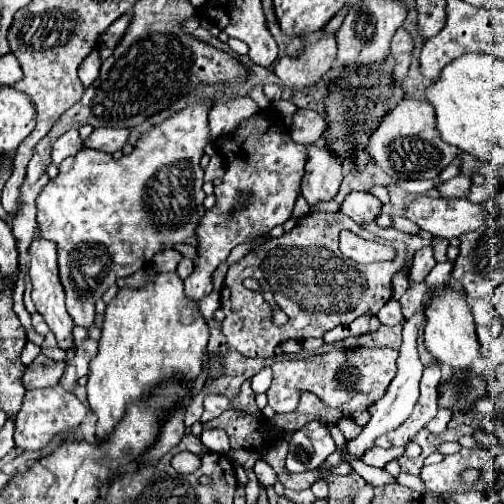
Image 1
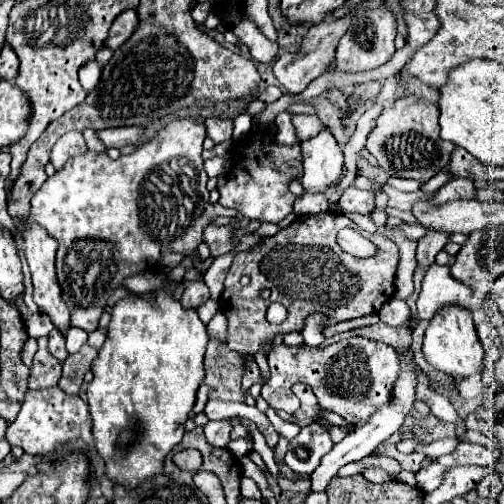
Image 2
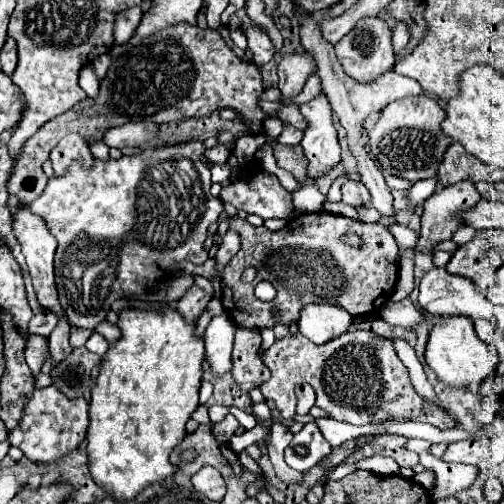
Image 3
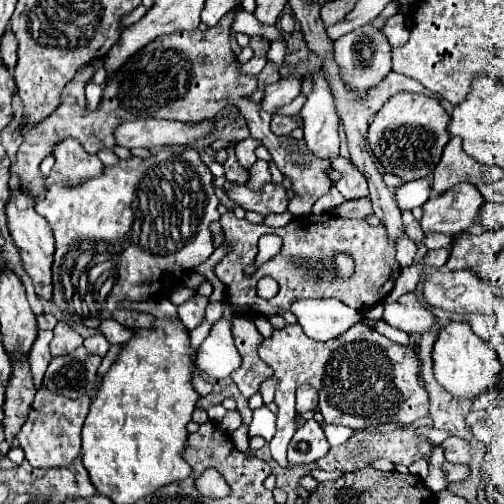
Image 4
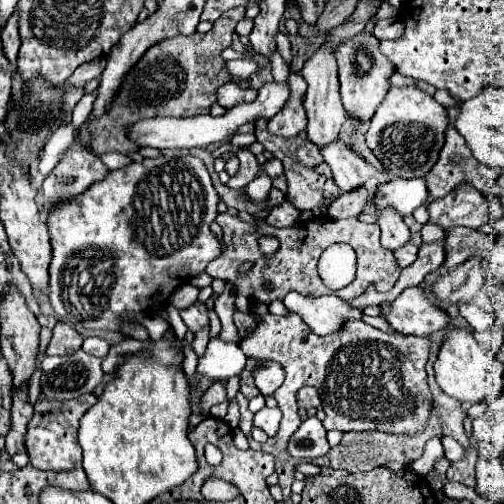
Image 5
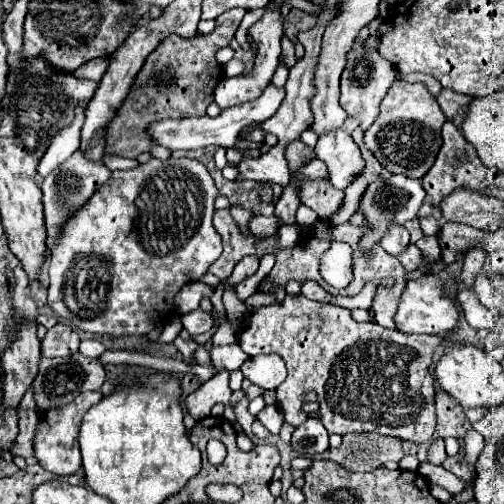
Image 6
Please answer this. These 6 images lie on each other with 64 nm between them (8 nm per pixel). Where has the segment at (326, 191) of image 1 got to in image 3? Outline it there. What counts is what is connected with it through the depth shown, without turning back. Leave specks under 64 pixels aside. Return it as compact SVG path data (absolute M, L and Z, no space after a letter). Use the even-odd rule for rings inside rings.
M320 92L314 100L302 104L300 112L308 122L308 128L304 130L304 138L300 142L310 162L308 174L312 178L320 178L324 170L340 162L340 144L332 122L332 106L326 94Z

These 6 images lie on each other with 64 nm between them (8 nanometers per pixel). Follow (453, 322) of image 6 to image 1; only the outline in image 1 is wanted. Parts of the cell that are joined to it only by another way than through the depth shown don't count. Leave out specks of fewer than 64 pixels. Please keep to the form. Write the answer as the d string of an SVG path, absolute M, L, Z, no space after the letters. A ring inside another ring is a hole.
M388 300L388 304L384 304L378 312L378 320L384 326L396 326L404 322L404 314L402 314L402 306L398 300Z

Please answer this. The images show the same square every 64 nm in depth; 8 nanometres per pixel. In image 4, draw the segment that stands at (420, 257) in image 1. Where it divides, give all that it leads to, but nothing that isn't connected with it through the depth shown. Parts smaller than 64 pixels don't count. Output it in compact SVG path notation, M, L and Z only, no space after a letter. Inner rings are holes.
M468 182L456 184L448 192L430 198L422 208L422 230L424 232L442 232L442 234L458 234L462 230L480 224L480 214L486 200L480 190Z

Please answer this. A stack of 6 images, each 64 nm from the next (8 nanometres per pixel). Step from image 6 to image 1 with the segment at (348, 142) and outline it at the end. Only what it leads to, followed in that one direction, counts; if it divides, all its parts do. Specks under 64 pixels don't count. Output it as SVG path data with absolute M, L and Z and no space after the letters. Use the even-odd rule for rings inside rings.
M350 192L342 206L340 212L344 212L346 216L350 216L352 220L356 220L358 224L374 220L380 214L380 200L368 192Z

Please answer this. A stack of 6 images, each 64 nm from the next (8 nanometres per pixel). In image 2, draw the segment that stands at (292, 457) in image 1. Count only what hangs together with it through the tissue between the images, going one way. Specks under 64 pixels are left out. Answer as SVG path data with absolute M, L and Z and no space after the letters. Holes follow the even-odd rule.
M312 422L290 440L284 462L296 474L312 474L320 464L320 458L326 456L332 446L334 444L324 426L320 422Z

